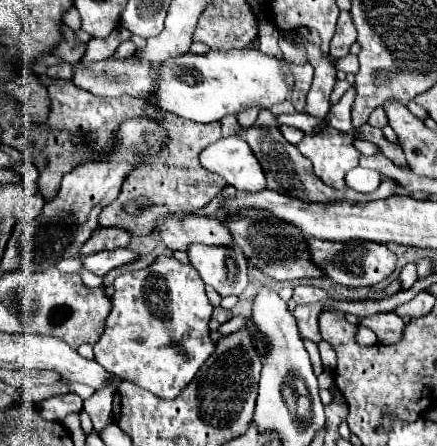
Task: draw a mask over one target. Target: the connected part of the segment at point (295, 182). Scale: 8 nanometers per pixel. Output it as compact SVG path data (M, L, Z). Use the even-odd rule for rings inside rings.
M253 125L245 131L245 141L249 143L251 151L255 153L257 161L263 167L263 173L267 177L267 189L279 191L283 195L291 195L295 199L303 199L307 203L327 203L327 201L349 201L349 203L365 203L365 201L377 201L377 199L387 199L391 195L395 195L395 189L399 187L397 181L393 181L387 175L381 175L381 185L377 191L373 193L357 193L351 189L333 189L327 187L315 173L311 167L311 161L307 157L303 157L295 145L291 145L289 141L285 141L285 137L281 135L281 131L277 127L261 127L261 125Z

